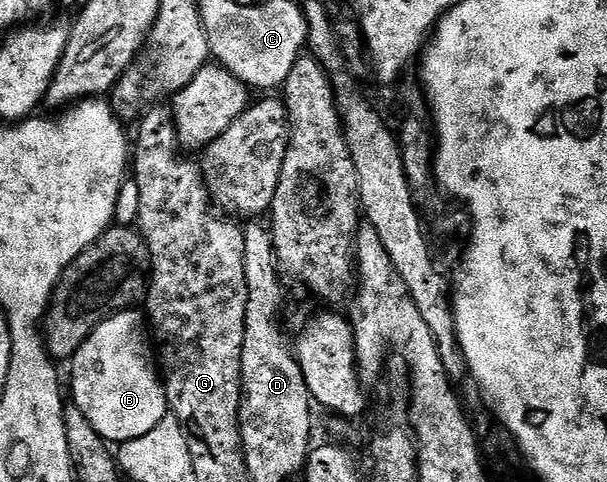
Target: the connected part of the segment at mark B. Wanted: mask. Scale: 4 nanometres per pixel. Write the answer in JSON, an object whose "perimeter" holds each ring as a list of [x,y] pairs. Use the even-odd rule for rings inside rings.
{"perimeter":[[[128,310],[118,312],[103,320],[89,334],[89,338],[82,344],[69,361],[71,367],[70,399],[89,418],[93,430],[101,434],[109,442],[116,445],[124,444],[126,440],[141,438],[157,426],[164,416],[168,415],[167,391],[163,388],[163,377],[157,363],[157,352],[153,347],[153,337],[149,331],[149,321],[142,311]]]}

